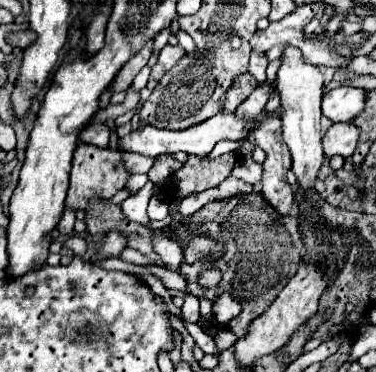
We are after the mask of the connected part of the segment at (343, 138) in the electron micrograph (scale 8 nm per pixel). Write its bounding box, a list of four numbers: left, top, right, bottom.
[322,122,360,158]

